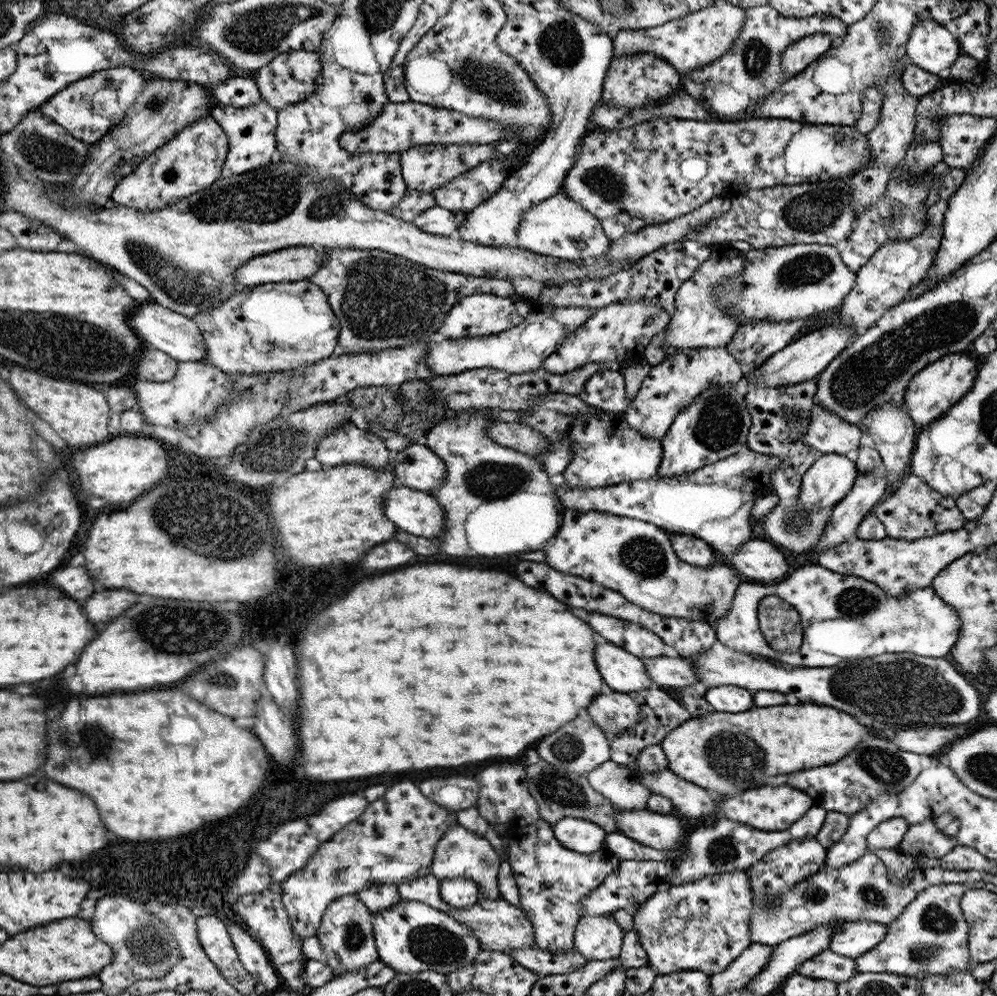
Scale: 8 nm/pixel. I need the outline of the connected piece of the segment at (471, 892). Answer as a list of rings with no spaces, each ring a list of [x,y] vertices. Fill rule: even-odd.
[[[468,877],[444,879],[440,883],[440,894],[455,909],[465,909],[482,901],[478,883]]]

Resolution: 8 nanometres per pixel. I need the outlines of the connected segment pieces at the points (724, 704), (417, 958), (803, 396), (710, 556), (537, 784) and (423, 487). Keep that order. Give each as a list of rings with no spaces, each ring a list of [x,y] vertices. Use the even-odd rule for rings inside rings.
[[[717,686],[710,688],[704,697],[715,712],[746,712],[754,706],[752,692],[737,686]]]
[[[400,901],[373,918],[378,958],[396,973],[419,973],[425,970],[447,975],[470,964],[482,948],[479,940],[452,916],[425,902]]]
[[[818,377],[798,383],[797,385],[748,385],[745,395],[746,407],[752,415],[752,426],[746,438],[748,449],[762,454],[774,454],[782,458],[782,467],[772,471],[770,479],[773,491],[778,495],[778,506],[793,506],[800,494],[802,478],[810,466],[817,459],[817,453],[810,446],[804,446],[802,433],[810,421],[816,390],[818,390]]]
[[[671,534],[671,541],[674,552],[688,564],[707,567],[717,562],[713,546],[698,537]]]
[[[544,759],[526,766],[525,774],[528,791],[538,803],[538,813],[542,820],[553,825],[562,818],[579,818],[600,825],[606,831],[606,835],[614,831],[620,832],[618,822],[615,822],[615,806],[610,800],[591,788],[589,781],[584,776],[574,772],[559,771]]]
[[[423,442],[410,444],[392,454],[392,469],[400,484],[422,492],[432,492],[446,477],[446,464]]]

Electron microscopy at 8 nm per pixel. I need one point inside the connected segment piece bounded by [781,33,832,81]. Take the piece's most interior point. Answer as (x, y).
(799, 55)

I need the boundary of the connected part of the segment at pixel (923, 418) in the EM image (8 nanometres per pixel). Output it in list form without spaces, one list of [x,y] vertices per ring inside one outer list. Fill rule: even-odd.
[[[962,352],[940,357],[933,364],[920,370],[904,390],[904,405],[910,413],[910,417],[914,419],[914,425],[920,428],[926,426],[960,401],[972,388],[980,364],[980,359]]]

